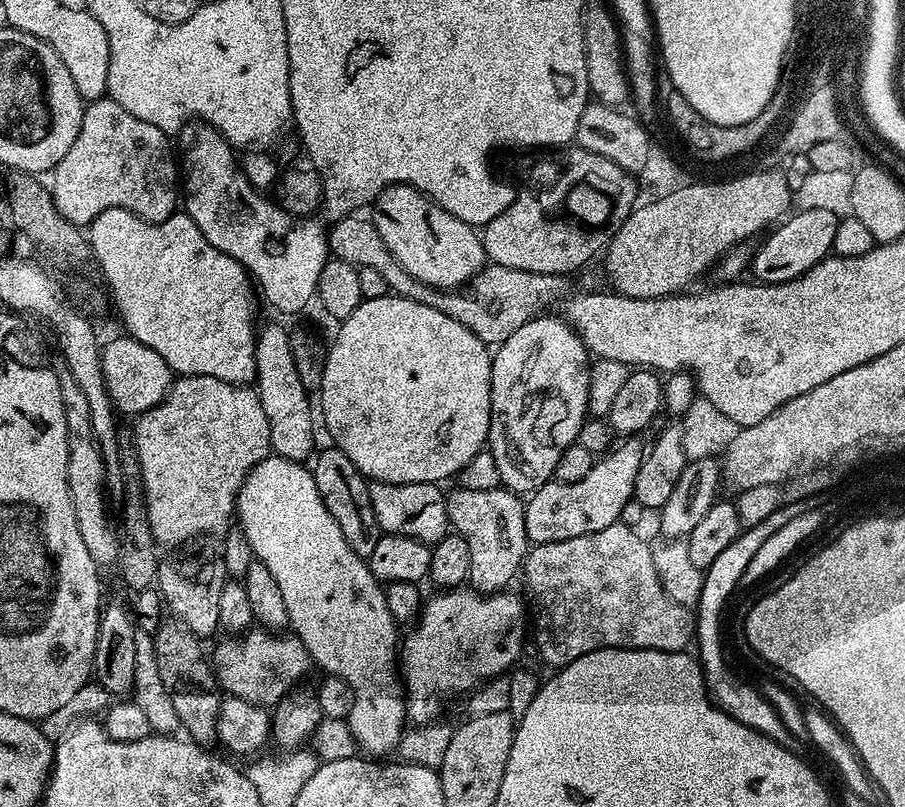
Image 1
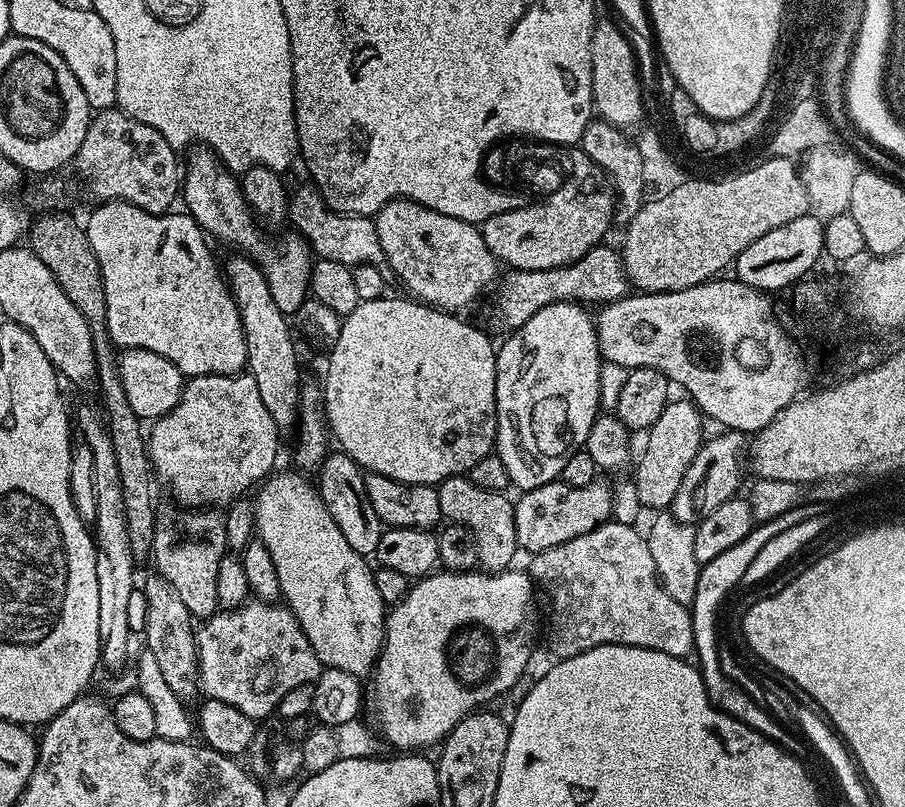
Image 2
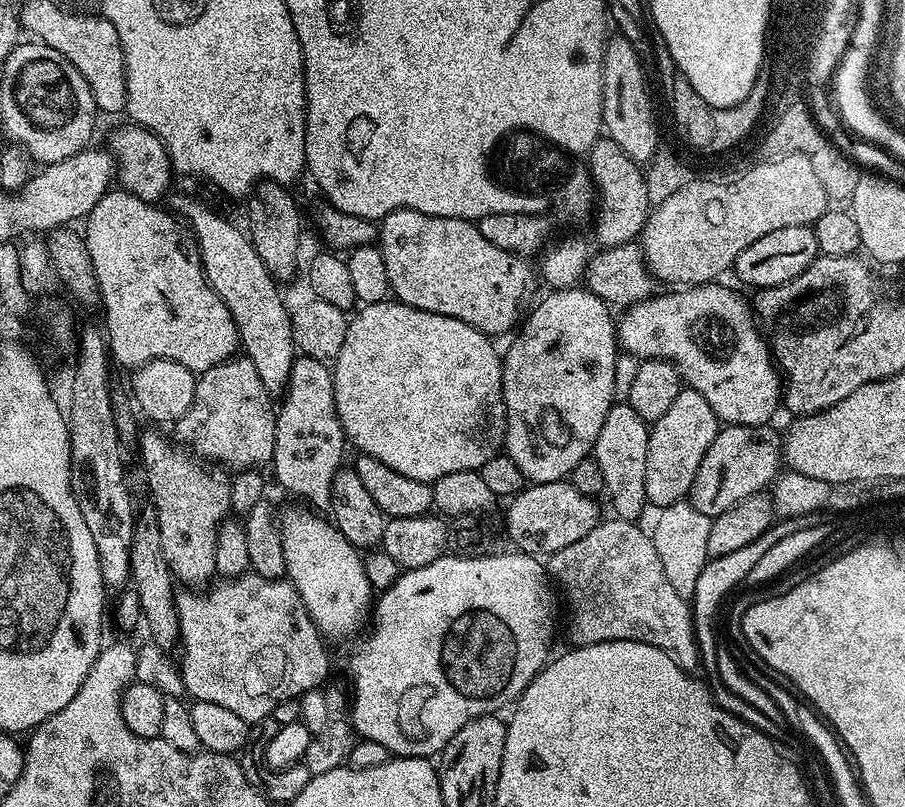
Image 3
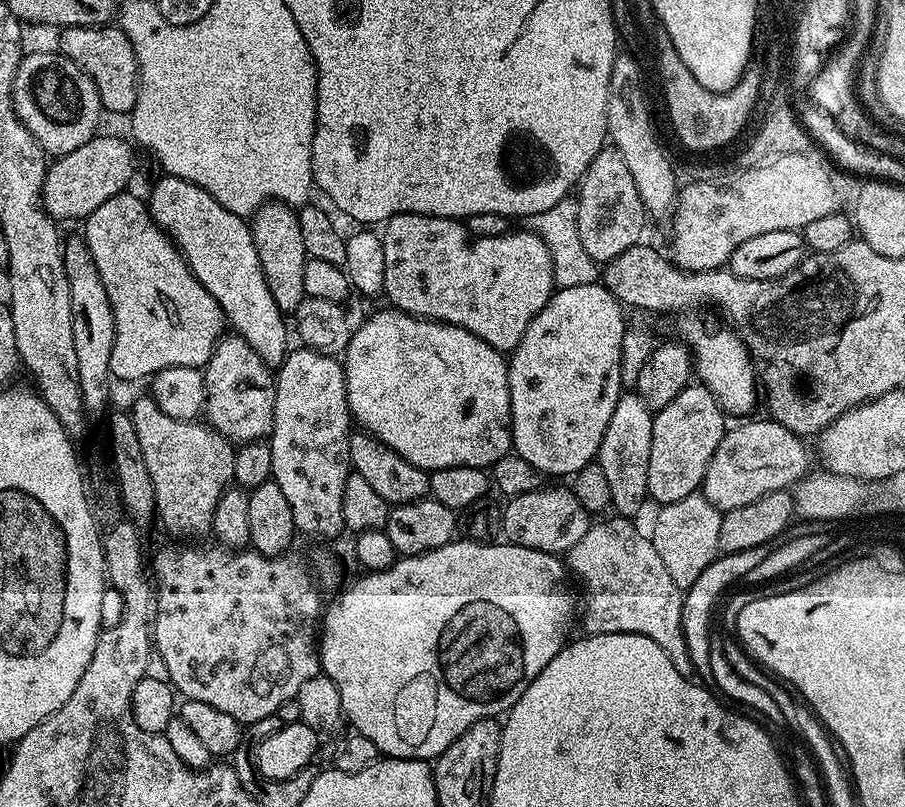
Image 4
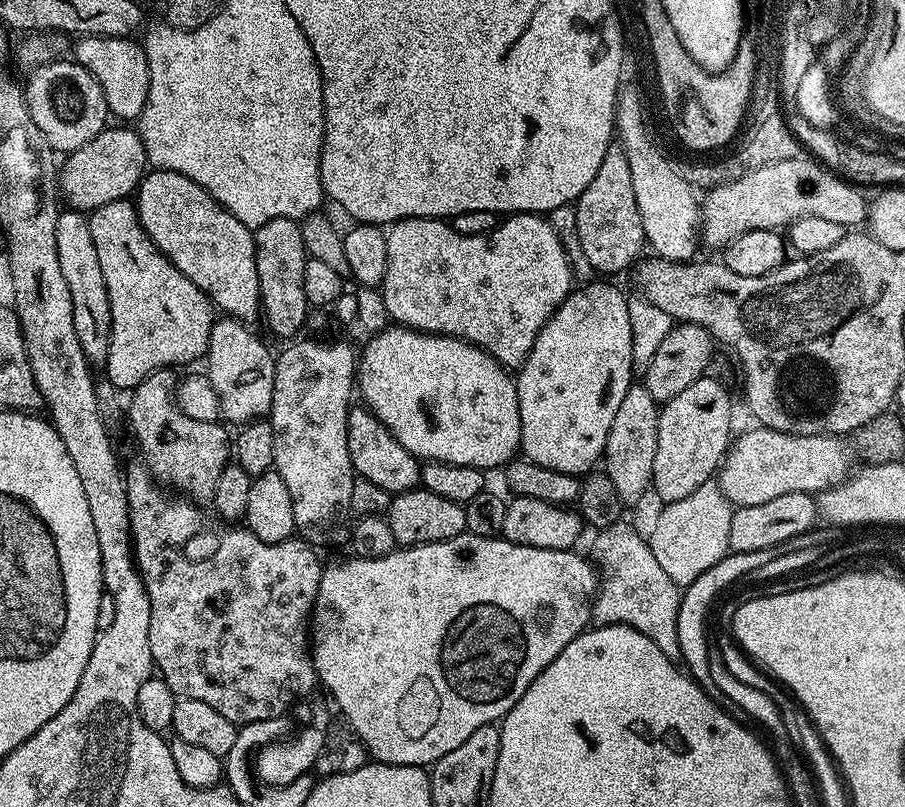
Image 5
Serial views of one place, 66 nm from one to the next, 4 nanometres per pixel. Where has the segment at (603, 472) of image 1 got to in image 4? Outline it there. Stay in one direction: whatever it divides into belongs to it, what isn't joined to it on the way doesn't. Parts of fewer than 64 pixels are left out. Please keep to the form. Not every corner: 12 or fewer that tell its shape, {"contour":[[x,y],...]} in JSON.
{"contour":[[541,486],[502,508],[507,543],[567,554],[590,527],[571,490]]}

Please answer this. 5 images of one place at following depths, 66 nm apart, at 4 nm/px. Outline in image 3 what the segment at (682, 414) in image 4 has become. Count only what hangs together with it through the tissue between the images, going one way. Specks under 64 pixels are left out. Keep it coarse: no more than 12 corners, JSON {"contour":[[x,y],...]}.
{"contour":[[690,387],[651,425],[646,498],[683,501],[722,427]]}

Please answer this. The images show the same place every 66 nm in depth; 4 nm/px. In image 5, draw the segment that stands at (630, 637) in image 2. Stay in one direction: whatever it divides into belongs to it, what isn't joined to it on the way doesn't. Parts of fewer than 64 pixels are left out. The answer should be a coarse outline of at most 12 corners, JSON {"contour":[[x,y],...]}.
{"contour":[[631,523],[599,533],[597,625],[680,660],[682,588]]}

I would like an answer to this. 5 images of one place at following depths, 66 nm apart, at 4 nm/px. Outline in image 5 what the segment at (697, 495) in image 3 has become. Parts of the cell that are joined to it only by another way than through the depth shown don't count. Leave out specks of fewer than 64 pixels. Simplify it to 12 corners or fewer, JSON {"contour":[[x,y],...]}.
{"contour":[[763,426],[718,469],[736,508],[825,492],[854,468],[839,436]]}

